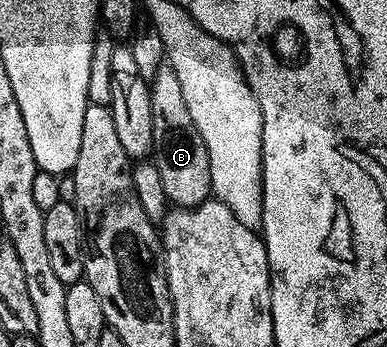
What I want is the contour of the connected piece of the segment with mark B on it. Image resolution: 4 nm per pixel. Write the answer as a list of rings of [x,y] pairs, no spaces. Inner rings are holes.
[[[162,64],[159,67],[150,85],[150,98],[154,136],[152,164],[160,173],[169,204],[179,209],[193,211],[199,205],[211,200],[212,171],[208,163],[208,147],[204,147],[204,139],[200,139],[196,131],[196,123],[192,123],[192,115],[188,115],[184,95],[180,92],[179,80],[176,79],[169,65]]]

